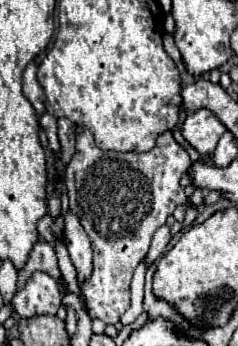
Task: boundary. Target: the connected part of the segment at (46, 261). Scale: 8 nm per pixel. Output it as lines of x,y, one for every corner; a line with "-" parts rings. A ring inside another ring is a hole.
39,239
31,253
29,253
29,261
25,263
25,267
21,269
19,273
19,281
17,281
17,289
21,289
25,285
25,281
35,273
35,271
43,271
43,273
49,273
55,281
61,281
61,273
59,273
59,267
57,267
57,257
55,257
55,251
53,247
45,241
45,239

